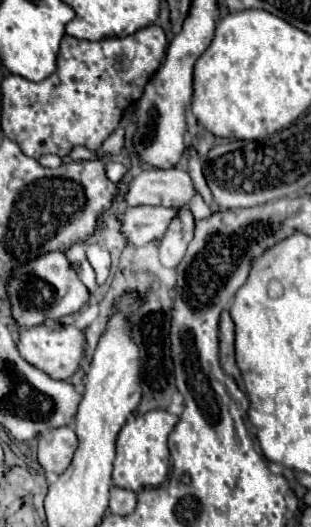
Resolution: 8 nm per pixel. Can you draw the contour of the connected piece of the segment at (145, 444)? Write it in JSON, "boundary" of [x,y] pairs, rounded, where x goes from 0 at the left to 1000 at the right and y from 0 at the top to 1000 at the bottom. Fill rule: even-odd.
{"boundary":[[[498,776],[460,787],[421,791],[376,829],[376,867],[363,882],[363,917],[376,924],[447,932],[460,924],[505,924],[543,901],[543,856],[537,856],[537,825],[556,818],[563,803],[576,799],[569,787]]]}

